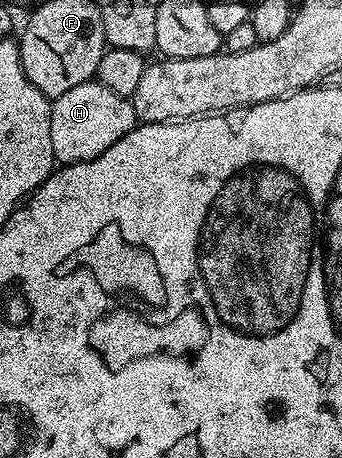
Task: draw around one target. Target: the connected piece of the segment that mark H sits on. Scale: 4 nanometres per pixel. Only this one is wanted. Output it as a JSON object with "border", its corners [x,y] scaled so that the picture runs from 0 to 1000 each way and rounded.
{"border":[[[284,175],[231,183],[152,221],[146,295],[161,347],[181,360],[257,354],[313,330],[401,271],[380,216],[307,192]]]}

